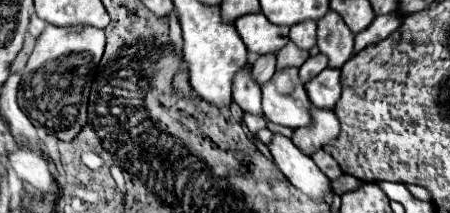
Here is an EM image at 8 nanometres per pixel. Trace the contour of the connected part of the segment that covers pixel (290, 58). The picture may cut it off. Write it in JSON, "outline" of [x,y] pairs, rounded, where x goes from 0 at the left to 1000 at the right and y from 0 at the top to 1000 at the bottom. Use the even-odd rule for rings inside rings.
{"outline":[[[640,197],[640,207],[618,244],[618,300],[613,300],[613,319],[618,319],[618,329],[627,329],[627,319],[636,319],[636,310],[658,310],[658,319],[667,319],[667,310],[680,291],[684,263],[689,263],[689,254],[684,254],[680,235],[662,225],[653,197]]]}

